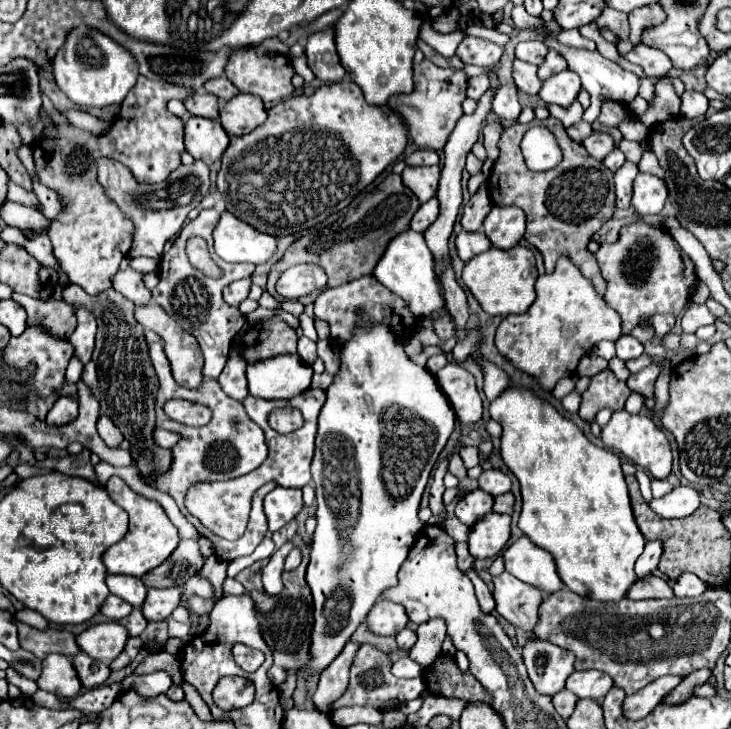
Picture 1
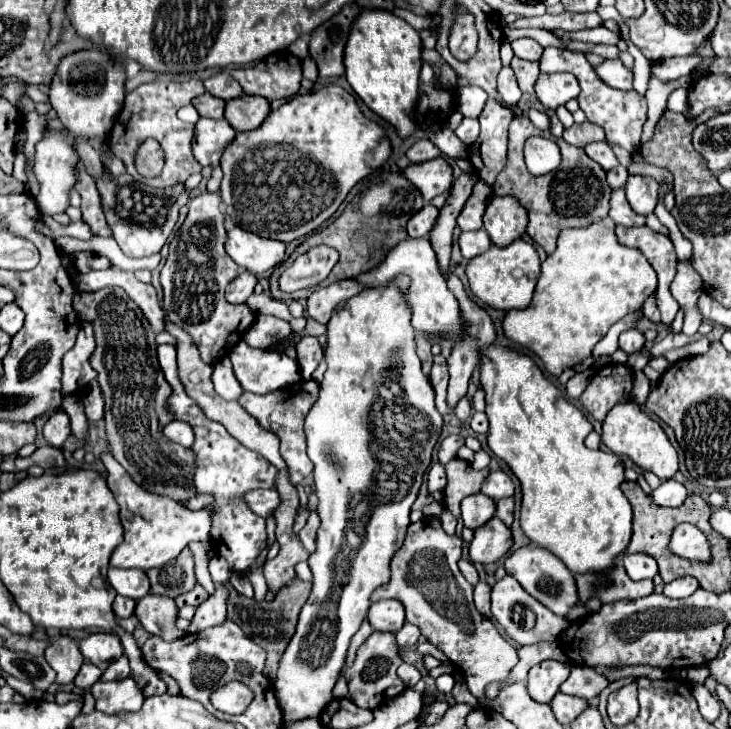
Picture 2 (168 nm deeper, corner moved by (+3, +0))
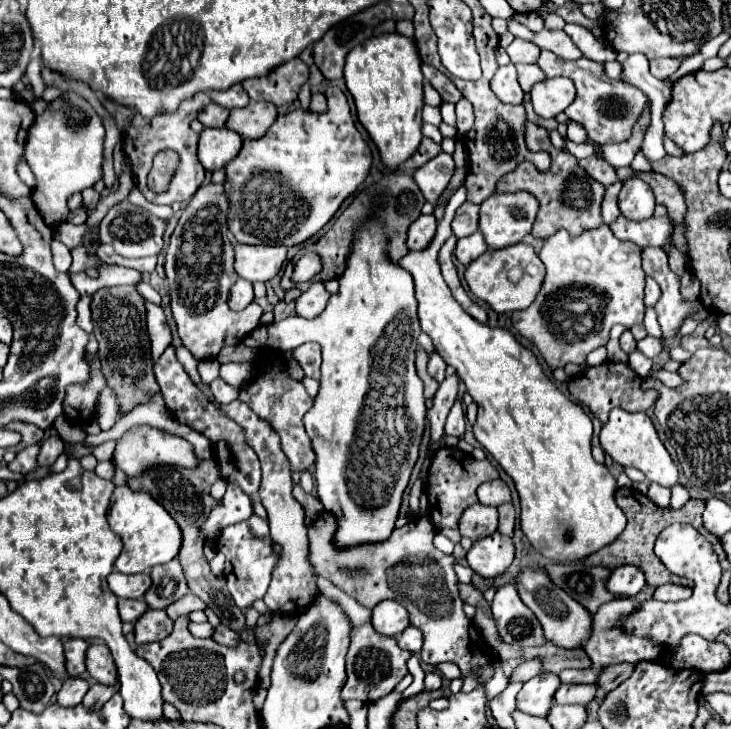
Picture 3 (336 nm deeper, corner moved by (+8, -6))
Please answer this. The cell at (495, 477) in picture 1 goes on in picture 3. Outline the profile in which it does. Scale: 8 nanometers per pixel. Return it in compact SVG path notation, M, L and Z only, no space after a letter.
M502 479L488 481L478 487L478 501L484 505L492 505L492 507L510 503L510 489Z

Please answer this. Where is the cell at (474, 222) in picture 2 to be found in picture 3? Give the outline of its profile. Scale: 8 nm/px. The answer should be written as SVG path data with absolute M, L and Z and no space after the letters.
M466 201L456 209L452 231L456 237L468 237L478 229L478 205Z

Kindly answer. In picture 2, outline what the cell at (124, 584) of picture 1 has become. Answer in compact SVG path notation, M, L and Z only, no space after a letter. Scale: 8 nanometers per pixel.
M109 569L107 579L113 585L113 589L123 597L131 597L131 599L137 601L137 599L141 599L143 595L149 593L149 577L147 577L145 571Z

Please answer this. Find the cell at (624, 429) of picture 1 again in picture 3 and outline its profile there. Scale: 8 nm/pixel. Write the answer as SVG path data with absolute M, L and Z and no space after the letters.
M612 409L606 425L600 431L600 445L602 449L622 467L636 467L640 469L648 481L660 483L664 487L672 487L678 483L678 469L658 439L658 433L646 413L628 413L624 409Z

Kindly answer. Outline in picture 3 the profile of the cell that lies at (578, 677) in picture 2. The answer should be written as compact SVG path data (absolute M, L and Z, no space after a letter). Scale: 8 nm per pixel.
M560 685L554 699L556 703L574 703L588 705L596 695L596 685Z

